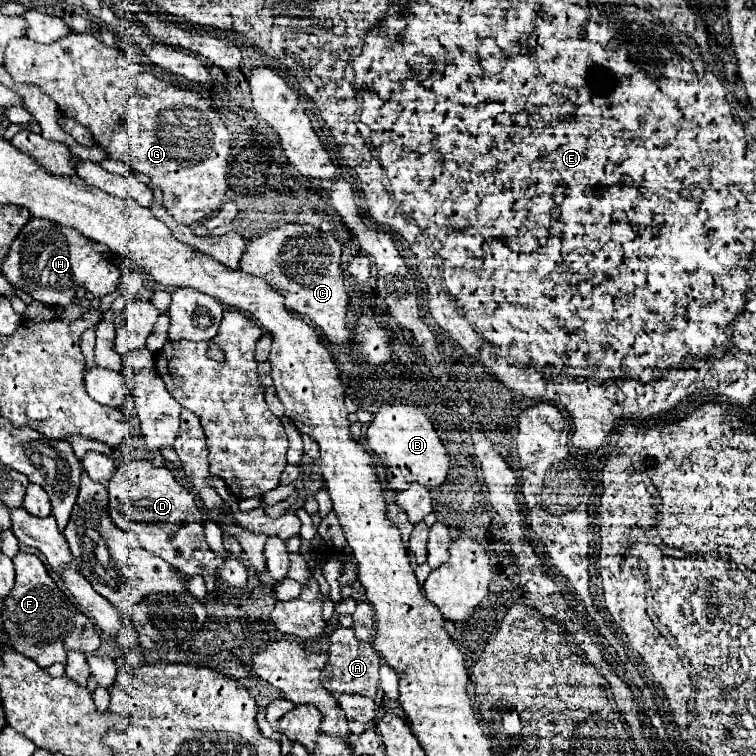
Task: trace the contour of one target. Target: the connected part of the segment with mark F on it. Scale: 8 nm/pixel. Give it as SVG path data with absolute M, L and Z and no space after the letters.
M18 552L14 556L14 566L16 584L4 598L2 608L2 624L10 648L34 660L40 668L48 668L56 662L66 662L66 654L70 650L80 650L84 654L98 650L100 636L94 630L92 620L64 596L64 592L46 572L42 560L36 554Z

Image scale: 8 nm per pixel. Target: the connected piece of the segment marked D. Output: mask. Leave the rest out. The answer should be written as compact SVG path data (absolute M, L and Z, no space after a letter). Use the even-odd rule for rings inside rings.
M130 460L122 464L108 484L108 514L118 528L140 536L146 550L164 558L186 576L220 574L226 568L226 582L230 586L244 586L248 582L246 566L236 558L216 558L208 548L204 550L204 512L194 494L180 486L174 472L166 466L152 466L148 460Z

